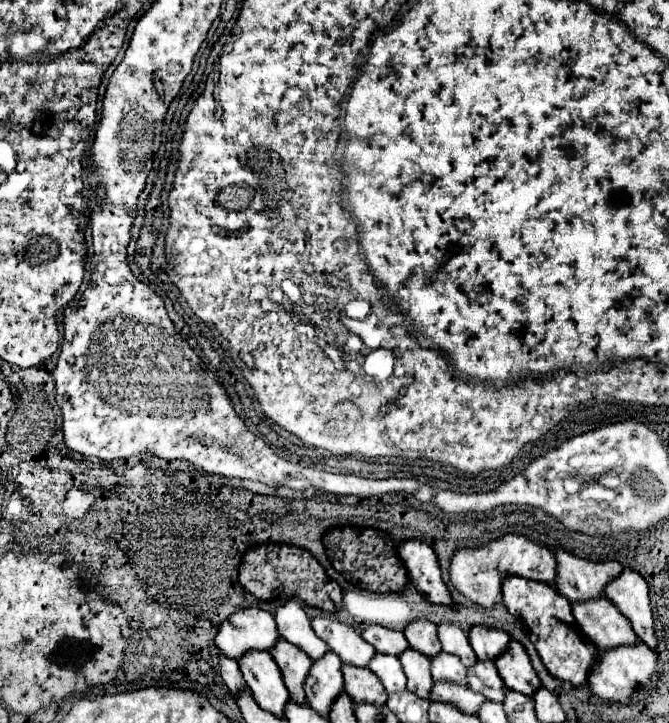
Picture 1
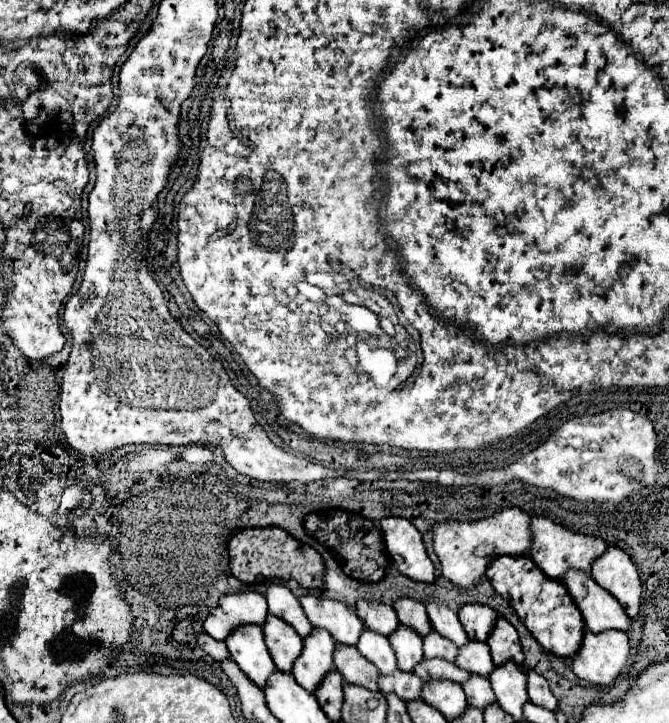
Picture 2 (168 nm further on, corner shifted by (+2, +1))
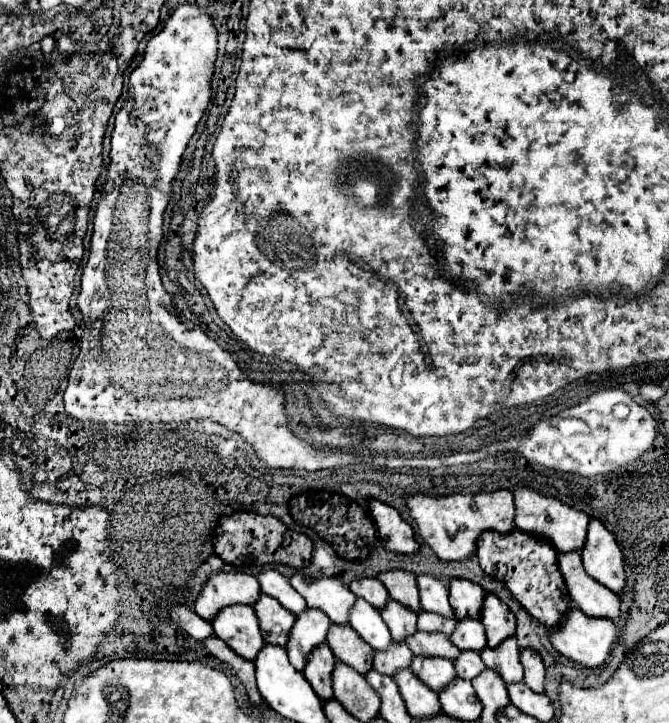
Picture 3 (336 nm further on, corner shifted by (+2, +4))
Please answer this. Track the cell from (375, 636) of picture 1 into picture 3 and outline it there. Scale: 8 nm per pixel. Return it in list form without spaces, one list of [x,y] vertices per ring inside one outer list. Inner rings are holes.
[[[363,578],[363,580],[355,580],[349,584],[349,590],[357,596],[357,598],[365,598],[367,602],[371,602],[371,606],[375,606],[375,610],[383,610],[383,606],[389,600],[387,588],[377,580],[377,578]]]

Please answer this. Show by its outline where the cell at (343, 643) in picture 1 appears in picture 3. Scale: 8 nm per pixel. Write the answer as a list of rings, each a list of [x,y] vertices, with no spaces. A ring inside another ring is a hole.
[[[295,574],[291,578],[291,586],[305,598],[309,608],[317,608],[325,612],[333,624],[345,626],[349,624],[349,612],[355,604],[355,594],[337,578],[315,578],[305,580]]]

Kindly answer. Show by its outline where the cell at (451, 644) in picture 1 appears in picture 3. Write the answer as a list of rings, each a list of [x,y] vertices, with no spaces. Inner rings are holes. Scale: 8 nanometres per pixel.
[[[419,574],[417,586],[419,586],[419,600],[421,600],[423,610],[441,614],[445,618],[455,618],[449,604],[449,590],[437,578],[429,574]]]

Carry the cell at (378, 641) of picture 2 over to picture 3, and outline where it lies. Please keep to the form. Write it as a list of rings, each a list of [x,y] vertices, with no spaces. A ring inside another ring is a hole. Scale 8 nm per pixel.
[[[357,598],[355,606],[351,608],[349,624],[375,652],[385,652],[389,648],[391,634],[387,630],[387,624],[383,622],[381,614],[363,598]]]

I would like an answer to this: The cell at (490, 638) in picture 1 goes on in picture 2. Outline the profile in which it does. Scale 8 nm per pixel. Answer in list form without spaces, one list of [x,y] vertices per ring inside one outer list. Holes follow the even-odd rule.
[[[467,603],[459,607],[457,615],[469,639],[475,639],[475,641],[487,641],[493,629],[493,623],[497,619],[497,611],[493,611],[487,605],[479,605],[479,603]]]

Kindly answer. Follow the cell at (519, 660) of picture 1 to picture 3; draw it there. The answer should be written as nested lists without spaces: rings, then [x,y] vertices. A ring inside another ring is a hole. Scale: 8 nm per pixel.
[[[487,594],[483,602],[481,622],[487,630],[487,646],[497,648],[503,640],[515,636],[515,616],[497,596]]]

